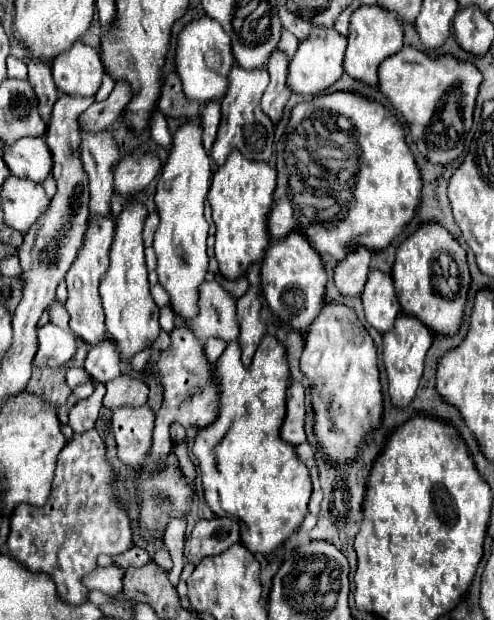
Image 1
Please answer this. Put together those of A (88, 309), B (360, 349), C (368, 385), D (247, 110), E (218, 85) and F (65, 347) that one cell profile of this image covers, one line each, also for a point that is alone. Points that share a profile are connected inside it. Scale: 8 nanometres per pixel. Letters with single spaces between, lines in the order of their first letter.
A
B C
D
E
F

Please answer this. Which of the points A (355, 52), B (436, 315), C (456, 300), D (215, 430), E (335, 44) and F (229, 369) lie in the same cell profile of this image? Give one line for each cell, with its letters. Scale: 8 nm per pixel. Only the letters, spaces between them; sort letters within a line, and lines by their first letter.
A
B C
D F
E

